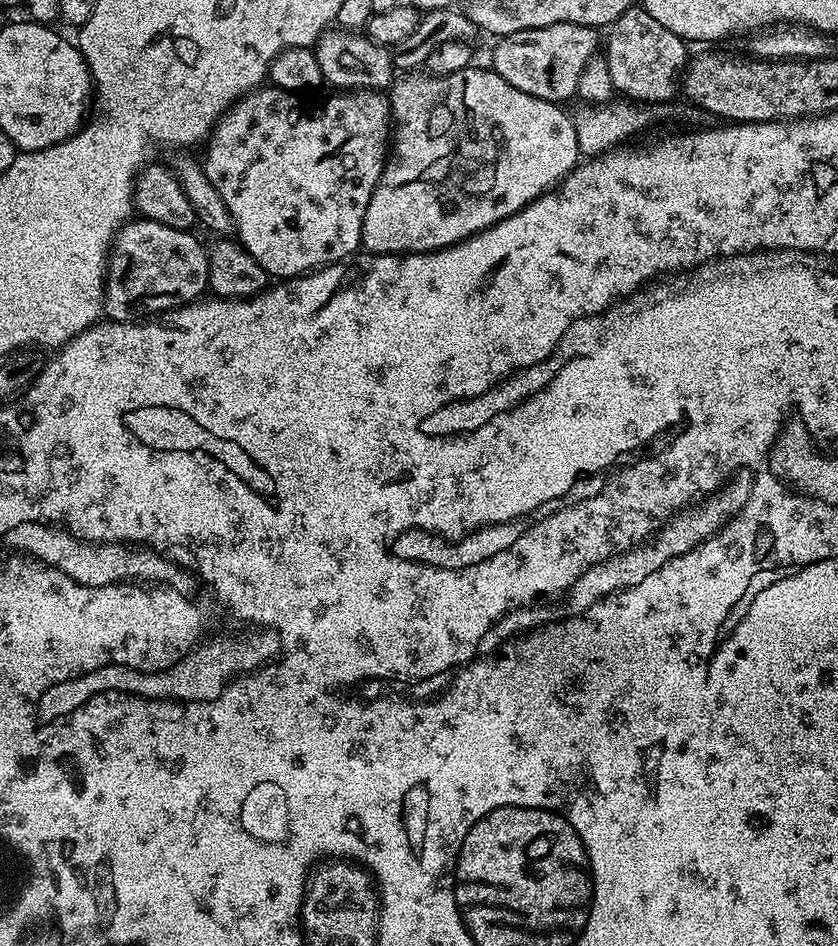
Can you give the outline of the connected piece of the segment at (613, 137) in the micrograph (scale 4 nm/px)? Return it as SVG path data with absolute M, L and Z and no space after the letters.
M616 100L603 106L583 105L573 115L575 122L575 134L578 148L583 157L591 158L603 152L611 151L612 148L625 143L628 136L634 136L652 121L660 120L684 120L692 128L709 127L713 123L713 116L706 110L702 110L697 104L690 102L665 101L663 104L651 105L650 107L629 100Z

